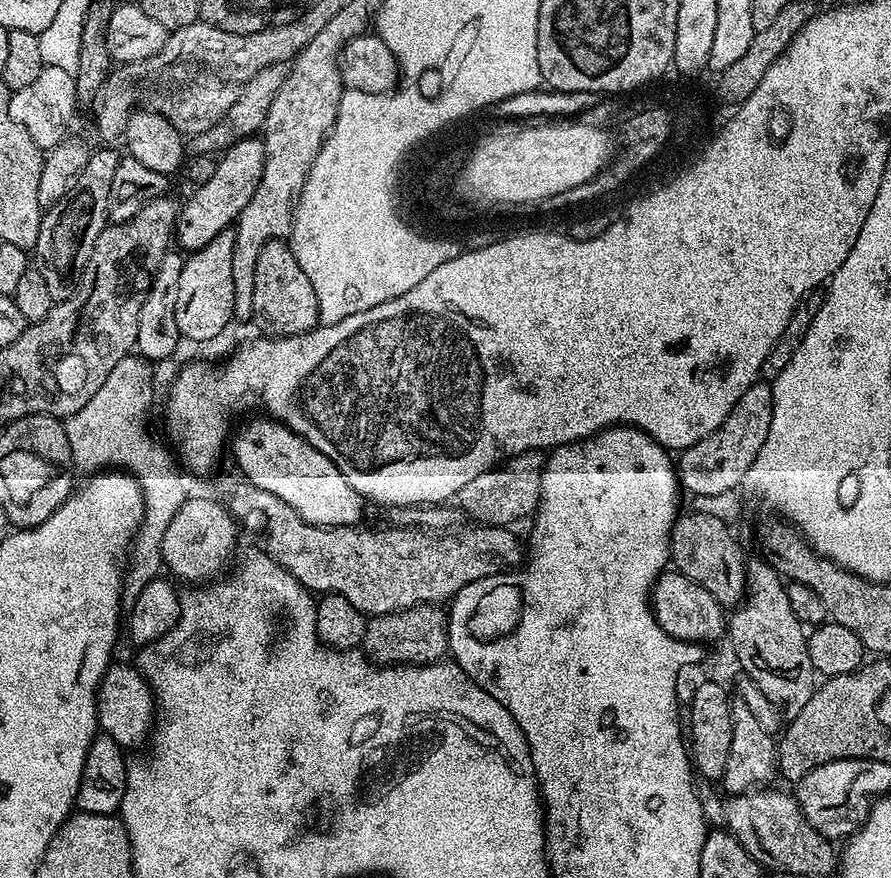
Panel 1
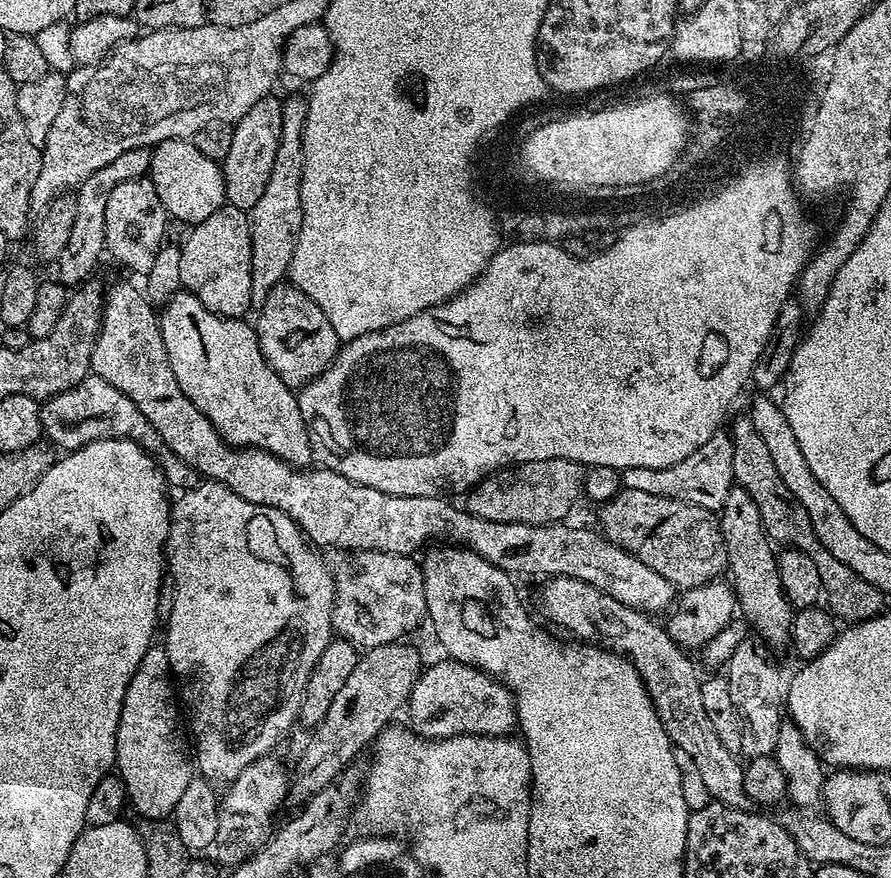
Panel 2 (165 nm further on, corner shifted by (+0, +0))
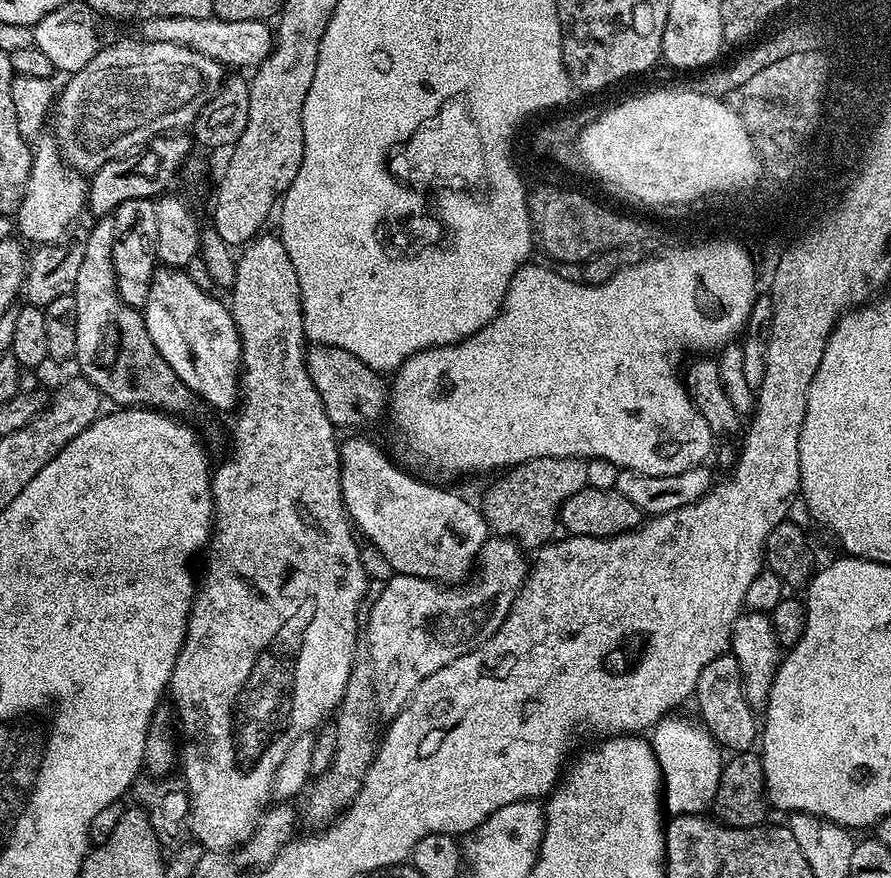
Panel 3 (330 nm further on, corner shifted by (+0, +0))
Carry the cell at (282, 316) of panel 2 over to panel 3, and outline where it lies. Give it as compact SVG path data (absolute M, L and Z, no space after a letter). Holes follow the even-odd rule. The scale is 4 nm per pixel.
M312 346L307 349L308 373L322 398L322 406L337 429L364 430L367 424L385 415L388 407L389 385L381 373L374 371L366 362L354 358L341 348Z

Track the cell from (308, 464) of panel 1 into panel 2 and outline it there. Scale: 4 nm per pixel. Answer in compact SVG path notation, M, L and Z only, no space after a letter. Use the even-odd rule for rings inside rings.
M183 290L170 297L163 305L158 316L162 342L166 346L166 354L170 358L170 366L174 370L174 378L178 386L210 418L210 422L218 430L218 434L234 448L261 448L274 454L293 468L307 469L314 457L310 438L306 430L306 422L302 418L302 410L296 401L297 393L274 374L274 370L266 362L256 337L256 329L247 319L219 316L202 306L194 294Z

